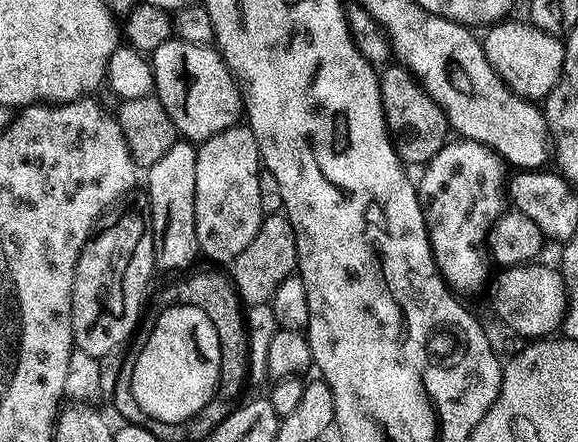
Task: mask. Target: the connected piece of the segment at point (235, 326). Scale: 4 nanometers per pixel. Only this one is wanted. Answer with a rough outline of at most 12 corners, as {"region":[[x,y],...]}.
{"region":[[190,273],[161,304],[207,312],[221,353],[220,397],[249,378],[249,332],[228,273]]}

